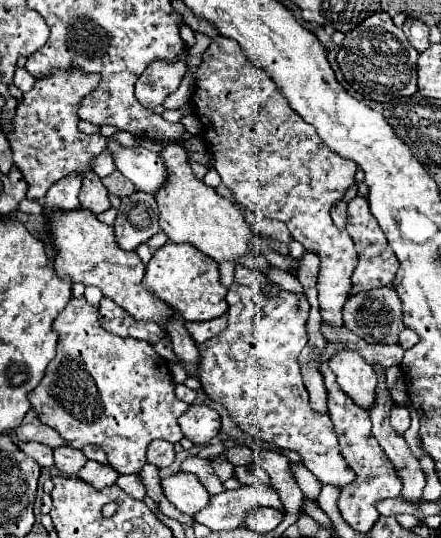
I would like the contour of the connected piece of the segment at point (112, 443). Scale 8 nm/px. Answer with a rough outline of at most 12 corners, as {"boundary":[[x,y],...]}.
{"boundary":[[72,299],[56,357],[30,393],[74,449],[118,473],[152,439],[178,443],[166,361],[110,335]]}

